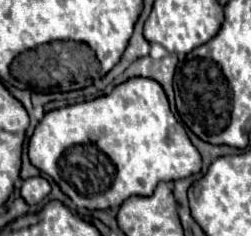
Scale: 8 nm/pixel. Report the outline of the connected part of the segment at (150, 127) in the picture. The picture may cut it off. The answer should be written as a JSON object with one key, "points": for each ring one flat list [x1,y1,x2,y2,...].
{"points":[[145,77,129,79,99,99,49,111,29,139,29,161,47,173,77,207,91,211,119,207,131,195,149,197,159,181,177,181,201,171,201,155,173,117,163,87]]}

